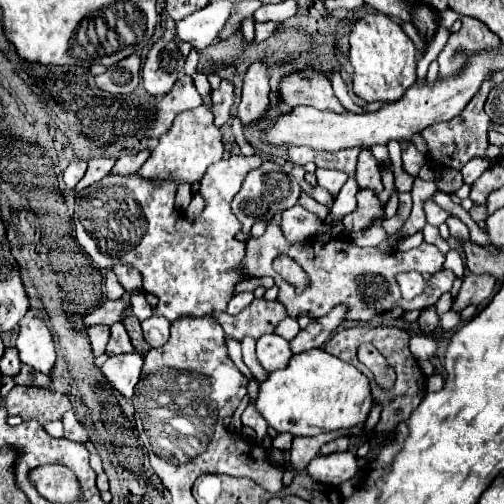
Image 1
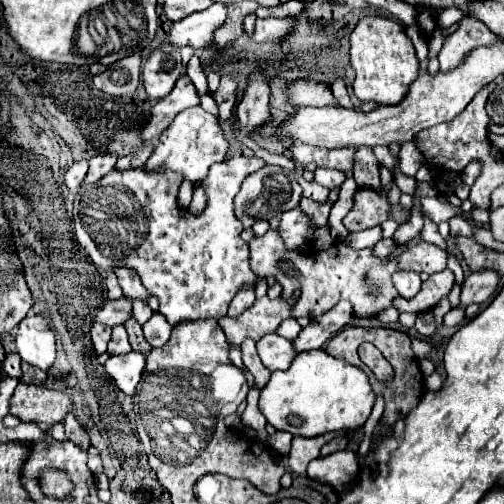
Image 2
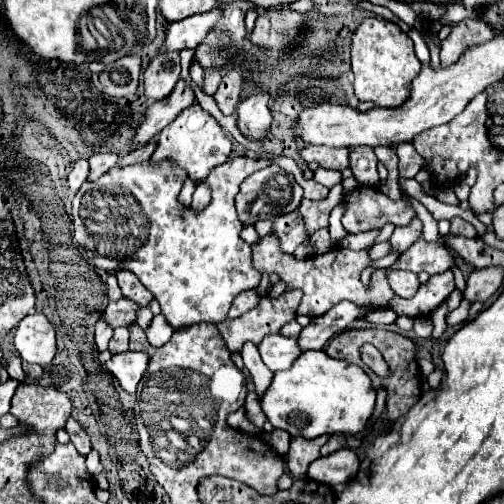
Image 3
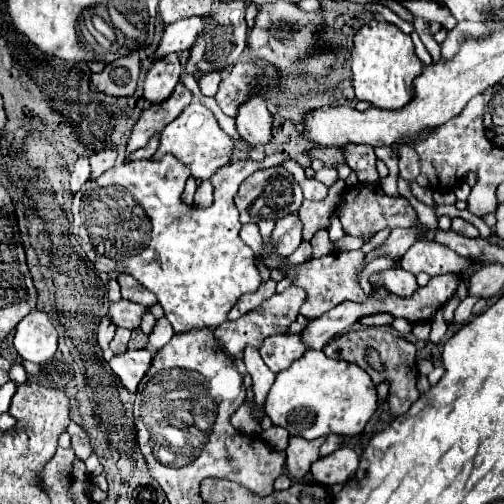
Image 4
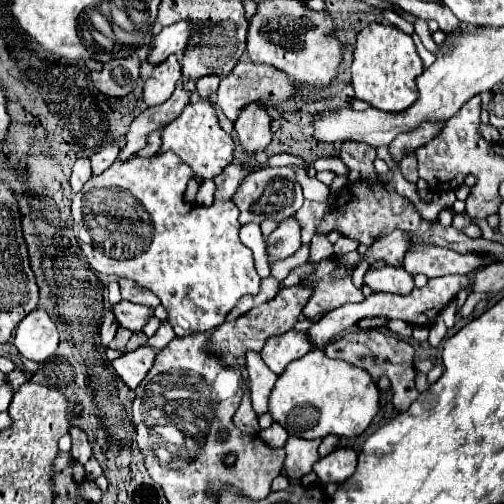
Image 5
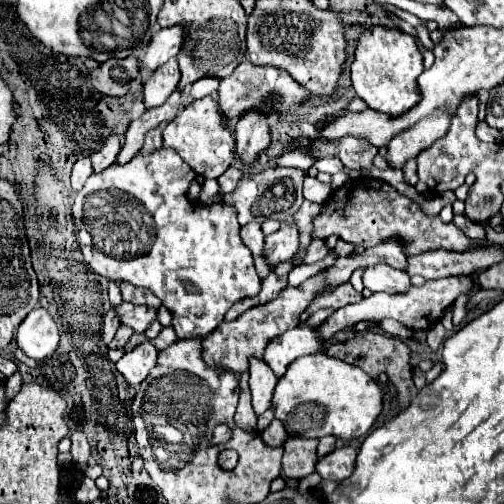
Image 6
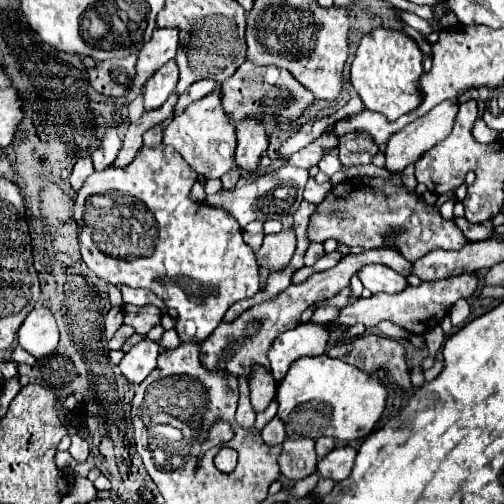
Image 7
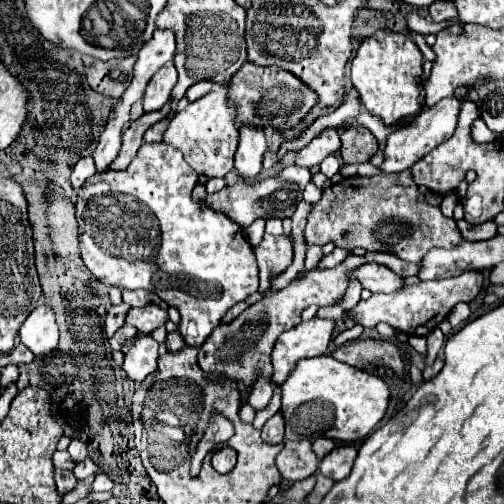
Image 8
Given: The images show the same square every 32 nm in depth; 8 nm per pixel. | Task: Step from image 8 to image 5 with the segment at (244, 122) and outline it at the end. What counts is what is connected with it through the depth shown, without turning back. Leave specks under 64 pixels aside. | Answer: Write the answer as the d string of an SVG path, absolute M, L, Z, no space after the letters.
M238 62L232 74L222 76L220 88L216 92L216 104L222 108L222 112L234 122L242 108L246 108L252 102L258 102L266 108L278 108L282 110L282 102L292 98L296 94L296 86L290 80L290 76L284 76L278 68L266 66L266 64L252 64L252 62Z

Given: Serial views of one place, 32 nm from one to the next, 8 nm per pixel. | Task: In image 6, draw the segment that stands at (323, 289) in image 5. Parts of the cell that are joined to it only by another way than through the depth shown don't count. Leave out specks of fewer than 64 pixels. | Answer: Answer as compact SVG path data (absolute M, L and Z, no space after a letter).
M344 284L332 292L322 292L320 296L316 296L316 300L312 300L312 304L308 306L308 312L314 314L320 308L342 308L346 304L358 302L362 298L362 294L358 294L352 284Z

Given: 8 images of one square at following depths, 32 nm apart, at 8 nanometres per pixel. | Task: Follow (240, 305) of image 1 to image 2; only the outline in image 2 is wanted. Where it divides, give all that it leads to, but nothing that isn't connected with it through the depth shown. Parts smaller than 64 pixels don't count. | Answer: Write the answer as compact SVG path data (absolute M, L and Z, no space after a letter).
M244 290L244 292L238 292L230 304L230 310L228 310L228 316L238 316L240 312L248 310L252 304L256 302L256 296L254 296L254 290Z

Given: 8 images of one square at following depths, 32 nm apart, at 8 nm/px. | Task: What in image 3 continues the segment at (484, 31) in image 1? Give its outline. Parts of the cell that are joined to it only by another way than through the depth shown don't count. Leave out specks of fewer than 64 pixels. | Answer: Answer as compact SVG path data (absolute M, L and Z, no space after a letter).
M462 20L462 22L458 22L452 28L452 32L448 34L448 38L442 42L442 50L440 50L442 64L450 66L452 62L456 62L460 58L460 52L468 44L482 44L484 40L490 40L492 34L494 34L494 30L482 20Z

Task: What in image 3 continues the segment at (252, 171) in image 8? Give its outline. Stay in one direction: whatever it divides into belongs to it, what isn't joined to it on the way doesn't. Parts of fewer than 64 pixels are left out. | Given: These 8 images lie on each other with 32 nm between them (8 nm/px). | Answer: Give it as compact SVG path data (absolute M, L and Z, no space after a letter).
M256 90L238 104L238 130L254 142L268 136L272 124L272 114L268 110L268 92Z

